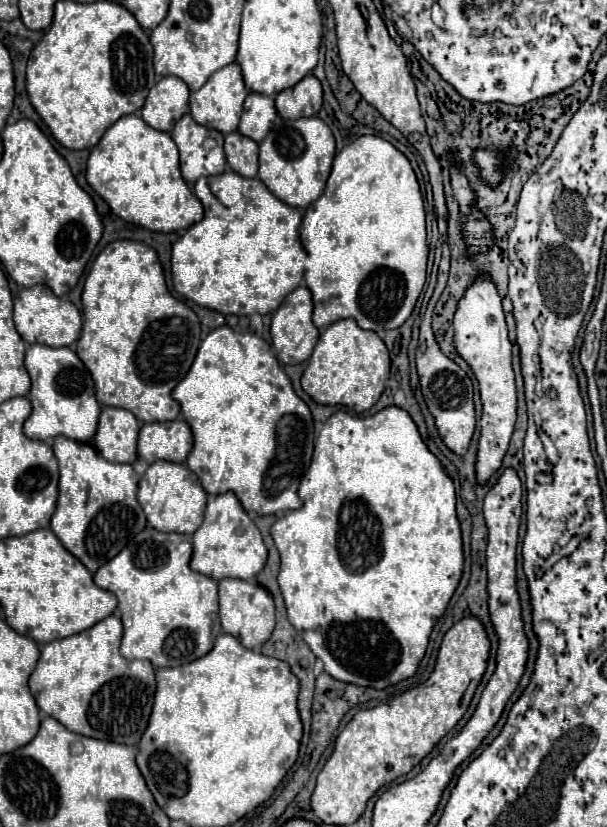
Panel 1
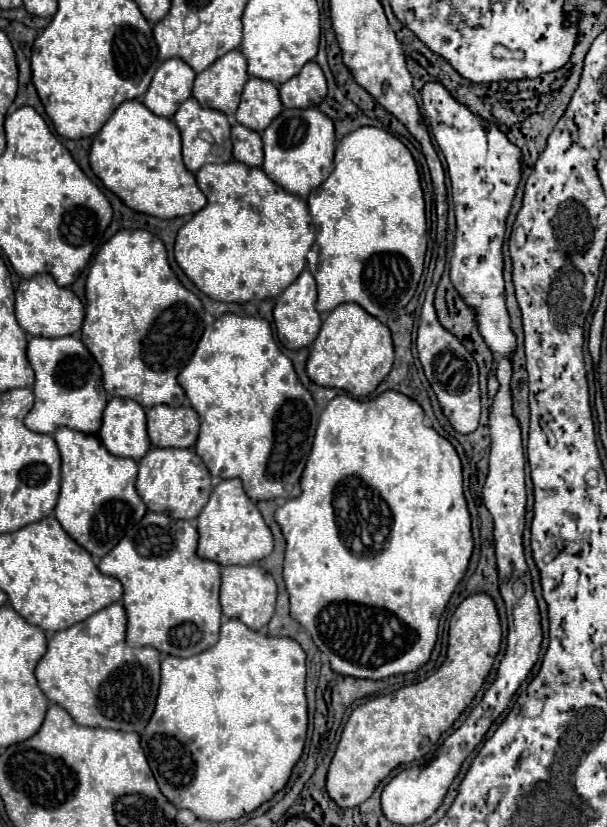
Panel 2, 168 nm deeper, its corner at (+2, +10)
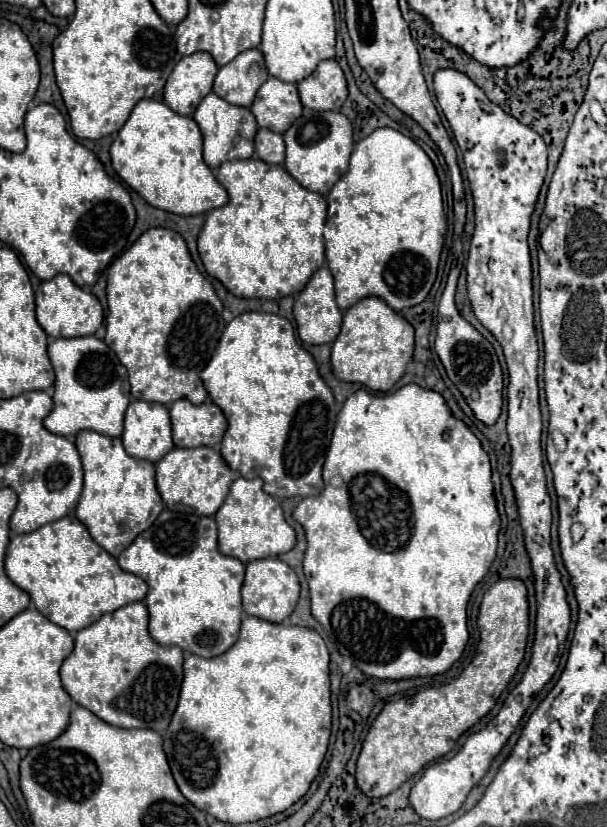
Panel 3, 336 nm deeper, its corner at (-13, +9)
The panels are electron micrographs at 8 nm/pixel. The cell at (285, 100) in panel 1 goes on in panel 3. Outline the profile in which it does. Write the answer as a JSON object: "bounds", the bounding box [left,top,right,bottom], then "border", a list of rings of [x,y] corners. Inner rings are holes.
{"bounds":[297,60,347,110],"border":[[[323,60],[311,76],[297,84],[305,108],[339,110],[347,100],[347,80],[337,60]]]}

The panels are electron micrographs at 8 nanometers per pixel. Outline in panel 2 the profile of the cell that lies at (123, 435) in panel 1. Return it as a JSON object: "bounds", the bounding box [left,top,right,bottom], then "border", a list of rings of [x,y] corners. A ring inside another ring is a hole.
{"bounds":[98,397,150,461],"border":[[[114,397],[108,401],[98,435],[104,447],[118,457],[138,461],[150,449],[144,409],[132,399]]]}

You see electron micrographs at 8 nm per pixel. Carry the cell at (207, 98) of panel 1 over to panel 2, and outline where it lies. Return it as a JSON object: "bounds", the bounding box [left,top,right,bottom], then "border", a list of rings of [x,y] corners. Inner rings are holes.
{"bounds":[192,49,248,115],"border":[[[234,49],[196,77],[192,97],[196,97],[200,105],[208,105],[208,109],[220,109],[224,115],[234,115],[242,87],[248,79],[246,59]]]}

